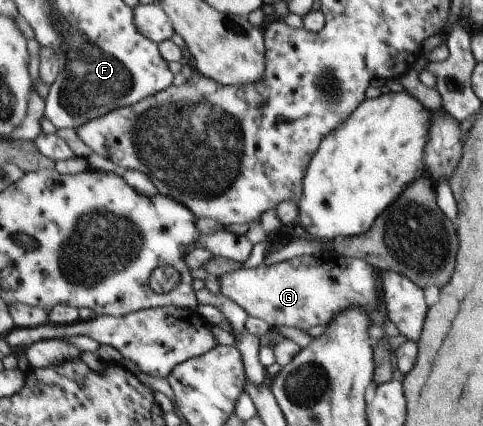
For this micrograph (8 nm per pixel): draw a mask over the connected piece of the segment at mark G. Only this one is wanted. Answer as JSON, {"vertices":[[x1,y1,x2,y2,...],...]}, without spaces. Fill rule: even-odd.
{"vertices":[[327,254,319,257,300,256,288,261,267,266,267,264,254,265,250,270,245,268,225,274,220,280,220,292,236,304,239,304,248,315,264,319,272,327,287,326,299,329,311,328,318,324,330,324,344,309,352,305,370,310,377,308,377,286,375,286,375,269,366,260,354,257,344,257,340,254]]}

